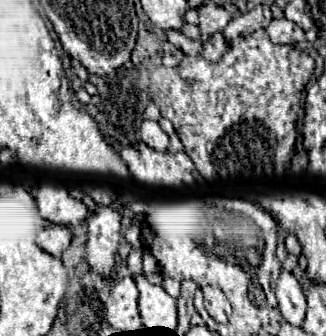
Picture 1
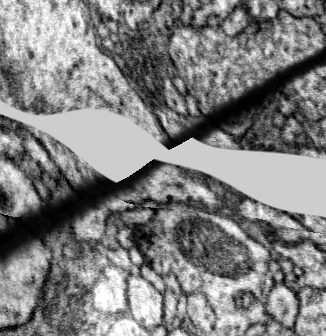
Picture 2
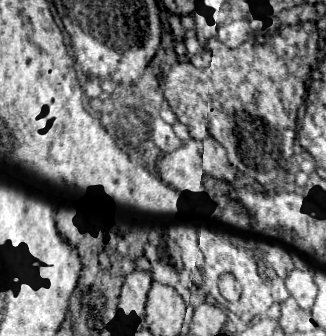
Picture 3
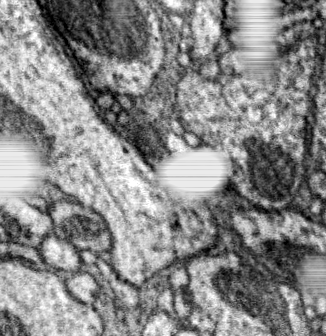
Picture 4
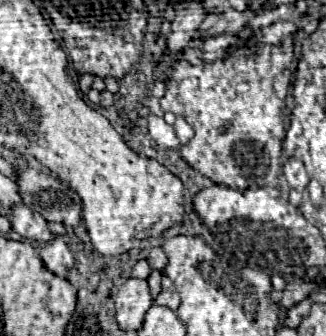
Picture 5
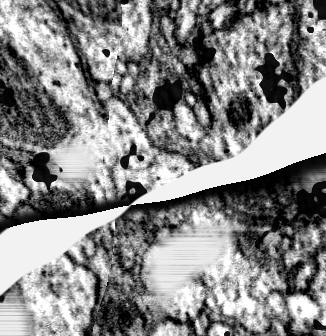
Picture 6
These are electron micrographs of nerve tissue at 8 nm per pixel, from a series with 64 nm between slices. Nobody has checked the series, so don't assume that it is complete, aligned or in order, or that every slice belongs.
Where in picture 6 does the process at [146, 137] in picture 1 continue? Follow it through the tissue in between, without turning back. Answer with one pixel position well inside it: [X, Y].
[186, 125]

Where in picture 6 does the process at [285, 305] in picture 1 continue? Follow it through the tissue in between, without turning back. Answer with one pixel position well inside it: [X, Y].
[304, 311]

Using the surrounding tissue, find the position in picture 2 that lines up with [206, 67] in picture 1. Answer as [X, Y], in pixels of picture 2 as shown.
[225, 35]

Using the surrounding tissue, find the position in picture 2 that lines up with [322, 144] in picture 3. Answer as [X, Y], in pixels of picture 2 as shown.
[303, 92]

